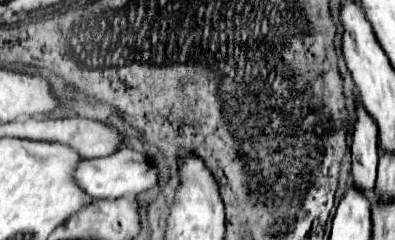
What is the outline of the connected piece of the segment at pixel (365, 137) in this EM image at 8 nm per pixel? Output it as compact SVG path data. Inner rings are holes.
M357 105L357 123L351 131L353 145L351 145L351 157L353 157L353 185L359 191L371 191L375 187L377 177L377 125L375 121L365 113L363 105Z

